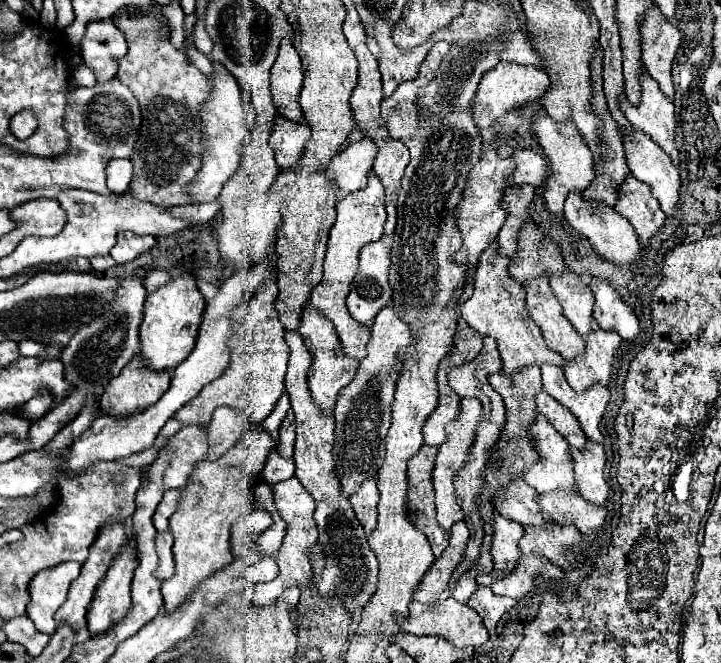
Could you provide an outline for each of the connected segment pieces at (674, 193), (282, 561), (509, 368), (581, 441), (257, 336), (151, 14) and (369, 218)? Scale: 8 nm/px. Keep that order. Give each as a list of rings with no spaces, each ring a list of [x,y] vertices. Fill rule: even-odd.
[[[632,133],[636,141],[628,141],[624,137],[626,153],[628,153],[628,167],[632,169],[638,181],[650,185],[652,195],[660,201],[662,211],[672,219],[676,217],[678,203],[680,203],[680,175],[678,169],[672,165],[672,159],[660,149],[656,143],[648,141],[642,133]]]
[[[290,477],[288,481],[280,481],[280,485],[274,485],[274,497],[276,497],[276,507],[280,509],[280,515],[286,521],[286,537],[284,543],[278,551],[278,555],[274,557],[280,573],[276,579],[272,579],[270,583],[260,583],[254,587],[254,605],[256,607],[264,607],[264,605],[274,605],[278,601],[278,597],[288,589],[288,587],[300,587],[304,589],[304,585],[308,585],[308,581],[312,579],[312,563],[310,563],[310,547],[316,545],[316,525],[312,519],[314,513],[314,499],[306,493],[306,489],[302,487],[302,483],[296,477]]]
[[[492,241],[490,247],[480,255],[478,267],[474,271],[474,293],[470,299],[464,301],[464,305],[460,307],[462,311],[462,319],[476,329],[482,335],[490,335],[498,341],[498,351],[500,357],[504,361],[504,373],[508,377],[512,377],[514,373],[522,371],[528,365],[558,365],[558,367],[566,367],[566,359],[552,351],[544,337],[540,327],[532,321],[532,317],[526,311],[526,291],[520,283],[512,281],[512,277],[508,275],[508,261],[510,257],[504,257],[498,253],[498,243]]]
[[[542,391],[538,397],[536,397],[536,405],[538,405],[538,411],[550,421],[550,425],[554,429],[558,429],[566,441],[570,443],[572,449],[584,449],[586,445],[586,435],[584,431],[580,429],[576,417],[572,417],[556,399],[552,399],[546,391]]]
[[[274,281],[262,285],[262,289],[246,301],[242,307],[234,311],[232,329],[236,337],[232,337],[232,363],[228,369],[208,383],[196,399],[188,401],[174,417],[184,425],[200,425],[210,423],[214,409],[218,407],[234,407],[244,411],[246,417],[260,425],[276,407],[278,399],[284,395],[284,369],[288,363],[288,345],[284,341],[284,325],[278,319],[278,311],[274,307],[274,299],[278,295],[278,287]]]
[[[128,5],[120,9],[112,21],[124,31],[130,45],[128,55],[120,61],[116,77],[132,89],[142,109],[140,143],[136,143],[136,153],[130,159],[134,163],[134,175],[128,191],[164,207],[188,205],[192,203],[188,185],[202,167],[204,147],[200,109],[210,99],[210,79],[188,61],[184,51],[178,51],[164,37],[162,27],[166,25],[166,17],[158,5]]]
[[[370,175],[366,189],[346,195],[336,205],[336,221],[330,229],[328,249],[326,249],[326,259],[324,259],[324,277],[322,277],[320,285],[316,285],[312,289],[312,295],[308,301],[322,317],[326,317],[334,325],[336,335],[342,345],[342,353],[350,359],[366,357],[366,343],[370,341],[370,327],[356,325],[356,321],[350,317],[350,313],[346,309],[346,297],[348,297],[352,279],[358,271],[362,247],[378,241],[384,235],[384,229],[382,229],[384,223],[386,223],[384,187],[376,175]]]

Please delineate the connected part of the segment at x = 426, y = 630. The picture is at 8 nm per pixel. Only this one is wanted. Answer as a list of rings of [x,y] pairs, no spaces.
[[[452,597],[446,599],[446,601],[438,601],[436,605],[428,605],[428,607],[414,601],[414,605],[410,607],[410,617],[406,621],[402,621],[402,629],[412,633],[412,635],[418,635],[418,637],[420,635],[444,637],[454,647],[480,647],[488,641],[488,631],[484,629],[480,615],[472,607],[462,605]]]

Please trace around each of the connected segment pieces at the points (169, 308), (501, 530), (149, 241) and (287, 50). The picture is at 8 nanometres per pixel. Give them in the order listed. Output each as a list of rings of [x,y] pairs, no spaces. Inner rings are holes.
[[[190,273],[178,275],[150,293],[144,303],[144,319],[140,325],[140,357],[144,367],[150,371],[166,371],[180,365],[180,361],[192,351],[202,311],[204,299]]]
[[[494,513],[494,539],[492,539],[492,557],[494,557],[494,569],[490,575],[480,575],[476,577],[478,585],[490,587],[492,581],[500,581],[512,569],[516,569],[520,561],[520,547],[518,541],[524,537],[524,527],[508,521],[500,513]]]
[[[122,231],[116,237],[116,245],[112,247],[110,257],[118,263],[126,263],[126,261],[132,261],[134,257],[138,257],[140,253],[148,251],[152,245],[154,245],[154,239],[150,235],[140,237],[132,231]]]
[[[284,39],[280,45],[276,63],[270,71],[270,91],[272,91],[272,99],[280,117],[292,123],[304,123],[304,115],[298,105],[302,81],[304,81],[302,61],[292,41]]]

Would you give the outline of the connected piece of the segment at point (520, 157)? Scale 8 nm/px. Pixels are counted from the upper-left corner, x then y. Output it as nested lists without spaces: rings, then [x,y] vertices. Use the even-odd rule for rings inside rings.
[[[528,149],[516,151],[516,177],[512,177],[514,185],[530,183],[530,185],[538,187],[538,185],[546,183],[548,173],[550,173],[548,161],[542,155],[528,151]]]

